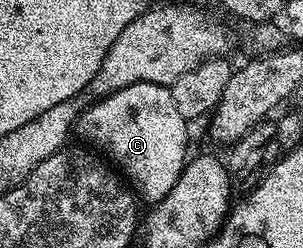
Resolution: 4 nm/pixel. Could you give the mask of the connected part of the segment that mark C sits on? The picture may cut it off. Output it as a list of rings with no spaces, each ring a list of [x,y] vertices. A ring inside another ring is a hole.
[[[131,84],[114,94],[99,97],[81,111],[78,132],[79,128],[81,138],[89,140],[84,142],[103,153],[123,173],[127,183],[149,202],[166,198],[174,190],[190,156],[189,121],[178,114],[172,89],[163,84]]]

